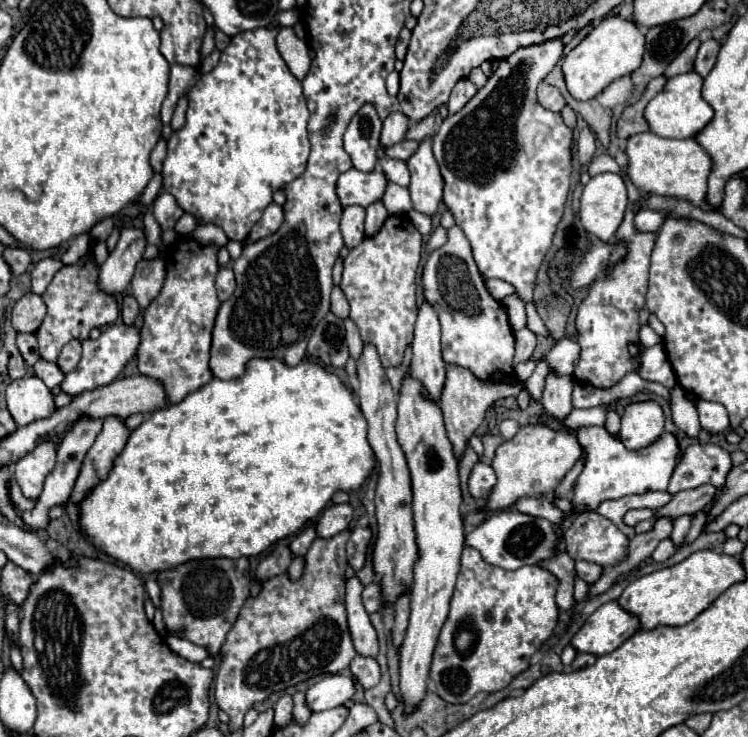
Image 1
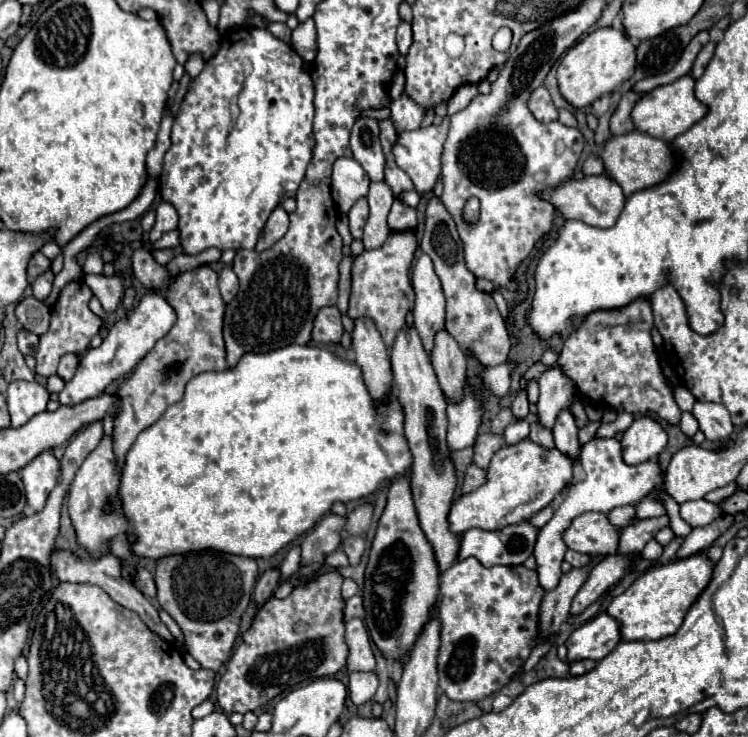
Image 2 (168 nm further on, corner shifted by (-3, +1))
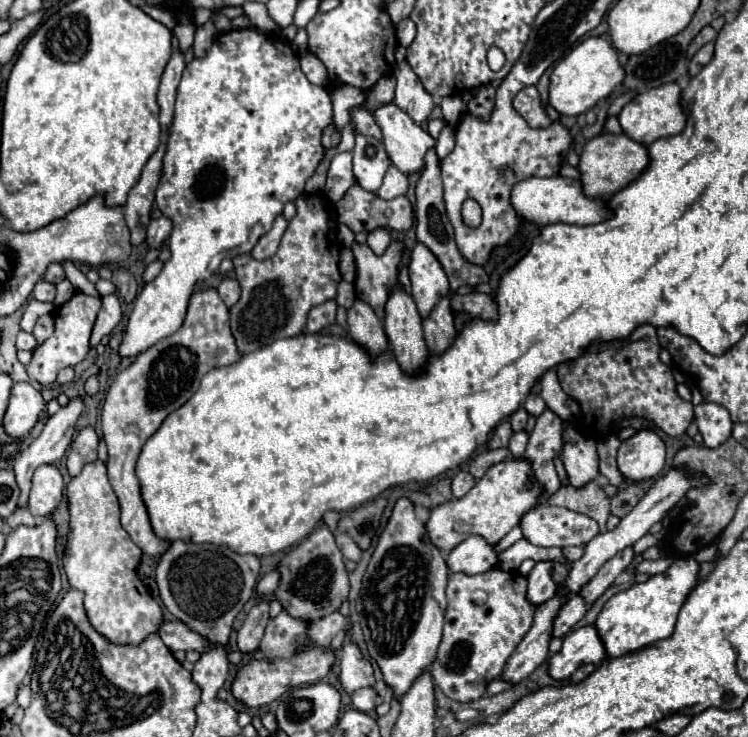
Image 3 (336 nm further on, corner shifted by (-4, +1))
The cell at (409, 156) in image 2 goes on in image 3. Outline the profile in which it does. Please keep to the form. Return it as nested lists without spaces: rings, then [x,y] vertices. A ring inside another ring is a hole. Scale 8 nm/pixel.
[[[387,104],[379,108],[375,114],[377,124],[383,130],[383,144],[391,158],[391,162],[403,172],[413,174],[425,168],[427,150],[435,148],[437,140],[417,126],[401,108],[395,104]]]

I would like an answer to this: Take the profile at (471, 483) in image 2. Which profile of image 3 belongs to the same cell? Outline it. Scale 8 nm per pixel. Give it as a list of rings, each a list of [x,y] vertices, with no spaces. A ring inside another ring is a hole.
[[[465,468],[453,476],[453,496],[455,498],[465,496],[473,486],[475,486],[475,478]]]

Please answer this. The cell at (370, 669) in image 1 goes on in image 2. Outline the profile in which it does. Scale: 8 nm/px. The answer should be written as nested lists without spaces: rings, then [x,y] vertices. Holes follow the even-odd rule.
[[[352,672],[348,684],[348,696],[356,706],[370,702],[378,688],[378,676],[374,672]]]

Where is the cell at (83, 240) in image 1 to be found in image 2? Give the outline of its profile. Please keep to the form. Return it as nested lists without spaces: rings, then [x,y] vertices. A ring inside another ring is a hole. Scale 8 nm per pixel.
[[[89,253],[82,267],[85,274],[101,274],[103,273],[104,262],[99,253]]]

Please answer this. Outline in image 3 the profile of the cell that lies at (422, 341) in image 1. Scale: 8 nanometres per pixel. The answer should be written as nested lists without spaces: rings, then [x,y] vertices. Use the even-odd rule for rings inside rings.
[[[417,244],[415,250],[411,252],[409,278],[411,278],[411,288],[413,288],[411,294],[417,304],[417,310],[421,318],[429,318],[435,304],[443,296],[447,296],[449,282],[439,260],[423,244]]]

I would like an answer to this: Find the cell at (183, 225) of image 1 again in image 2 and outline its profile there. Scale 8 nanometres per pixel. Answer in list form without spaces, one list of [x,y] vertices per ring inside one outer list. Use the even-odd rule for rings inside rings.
[[[172,230],[172,232],[168,232],[168,234],[164,234],[156,244],[154,244],[154,248],[158,248],[158,250],[164,250],[164,248],[176,248],[178,246],[178,232],[176,230]]]

